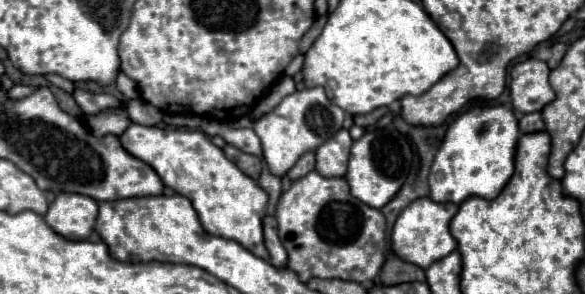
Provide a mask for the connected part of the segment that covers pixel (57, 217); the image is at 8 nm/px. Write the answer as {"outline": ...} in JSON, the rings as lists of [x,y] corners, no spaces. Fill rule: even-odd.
{"outline":[[[60,192],[50,204],[44,220],[46,224],[64,238],[86,240],[98,216],[98,202],[90,196]]]}

